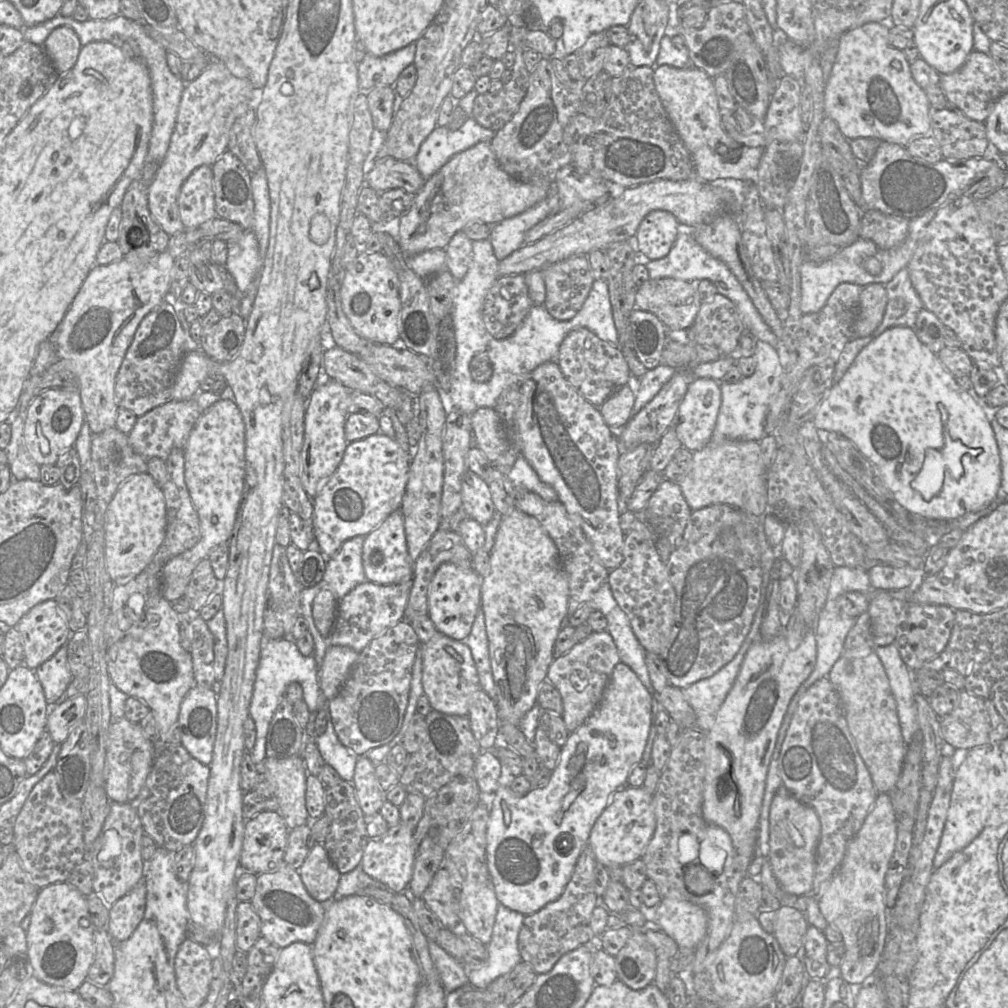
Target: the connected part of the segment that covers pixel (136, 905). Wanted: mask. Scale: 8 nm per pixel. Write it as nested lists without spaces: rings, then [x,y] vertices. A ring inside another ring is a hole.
[[[139,881],[127,894],[109,905],[106,930],[115,942],[127,940],[144,916],[146,905],[146,885]]]

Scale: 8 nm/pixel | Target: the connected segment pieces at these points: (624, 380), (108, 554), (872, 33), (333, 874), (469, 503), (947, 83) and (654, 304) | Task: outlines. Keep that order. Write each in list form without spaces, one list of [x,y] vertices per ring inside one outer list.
[[[586,328],[569,332],[556,358],[567,381],[592,405],[599,407],[618,388],[633,382],[628,364],[619,346],[601,340]]]
[[[146,473],[130,476],[110,501],[104,525],[104,556],[107,572],[115,585],[123,585],[146,569],[166,534],[166,506],[162,489]]]
[[[866,23],[838,39],[829,77],[825,82],[825,115],[832,118],[849,140],[870,137],[902,146],[917,136],[930,134],[930,103],[912,77],[902,50],[889,44],[889,23]]]
[[[315,844],[298,870],[310,896],[320,903],[334,897],[341,873],[333,864],[323,844]]]
[[[467,470],[462,477],[462,508],[481,525],[486,525],[496,512],[488,484]]]
[[[972,51],[963,65],[949,74],[941,74],[939,84],[946,99],[957,106],[968,118],[985,122],[995,103],[1006,92],[1004,76],[989,53]]]
[[[674,278],[649,279],[635,294],[635,308],[653,313],[667,327],[669,332],[684,334],[694,323],[701,305],[698,282]]]

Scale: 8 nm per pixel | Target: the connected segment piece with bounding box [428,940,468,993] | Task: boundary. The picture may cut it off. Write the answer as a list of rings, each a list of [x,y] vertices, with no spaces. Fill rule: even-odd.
[[[429,940],[428,947],[432,961],[439,972],[441,983],[447,993],[468,983],[468,976],[461,963],[433,940]]]

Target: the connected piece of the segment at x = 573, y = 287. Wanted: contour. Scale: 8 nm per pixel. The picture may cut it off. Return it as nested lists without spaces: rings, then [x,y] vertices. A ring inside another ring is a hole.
[[[575,255],[549,264],[541,272],[546,287],[546,298],[543,303],[546,310],[556,320],[571,320],[581,309],[594,282],[587,255]]]

